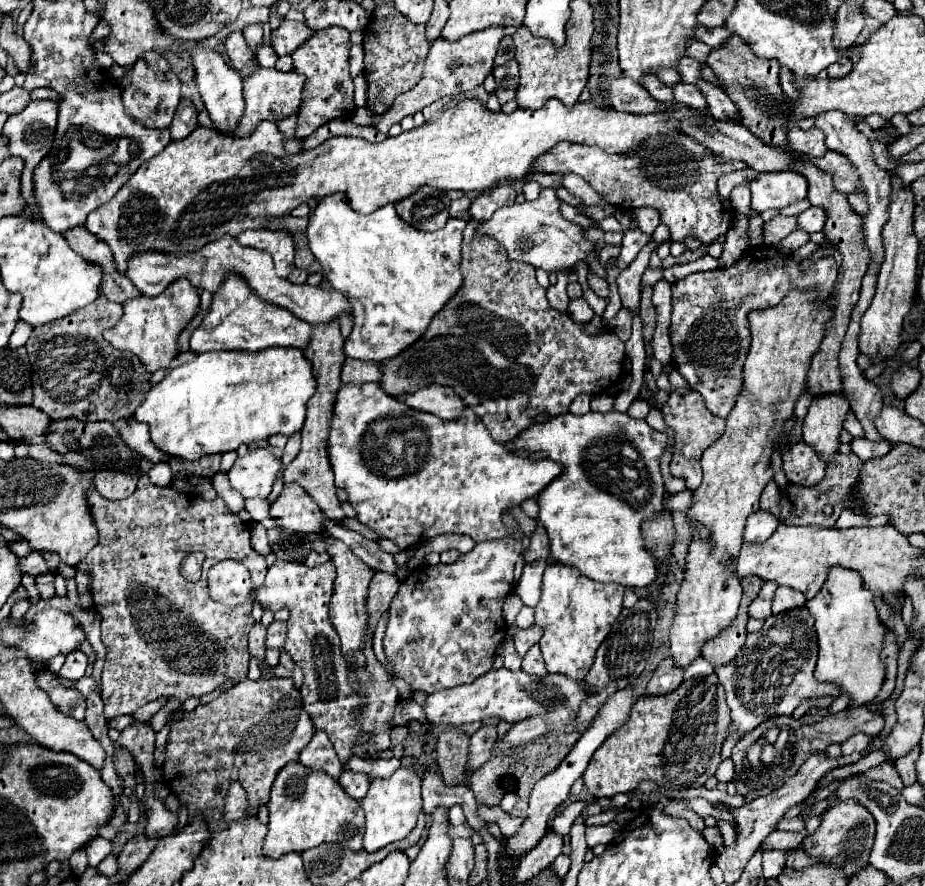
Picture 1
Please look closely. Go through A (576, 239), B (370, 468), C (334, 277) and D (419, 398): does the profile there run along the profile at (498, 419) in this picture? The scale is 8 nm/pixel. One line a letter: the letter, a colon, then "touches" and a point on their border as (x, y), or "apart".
A: touches (504, 248)
B: touches (486, 426)
C: touches (446, 302)
D: touches (437, 383)

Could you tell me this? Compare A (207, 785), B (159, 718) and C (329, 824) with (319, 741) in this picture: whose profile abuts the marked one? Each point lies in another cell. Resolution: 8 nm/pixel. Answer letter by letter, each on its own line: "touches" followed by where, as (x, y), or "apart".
A: touches (305, 745)
B: apart
C: touches (317, 771)

